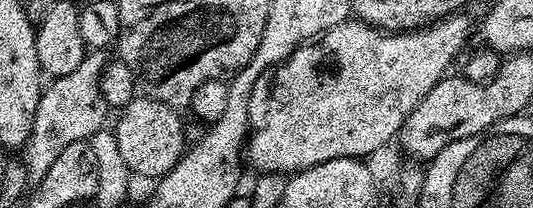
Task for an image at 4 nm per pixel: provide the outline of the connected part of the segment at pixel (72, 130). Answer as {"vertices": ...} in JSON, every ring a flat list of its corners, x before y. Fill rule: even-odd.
{"vertices":[[94,49,87,52,86,58,76,67,76,71,63,77,53,78,43,88,42,98,36,107,36,119,32,123,30,138,24,146,24,164,28,170,31,186,38,185,48,167,56,163,56,158,72,143,89,141,90,137,107,124,108,107,102,94,102,72,108,60,106,49]]}

